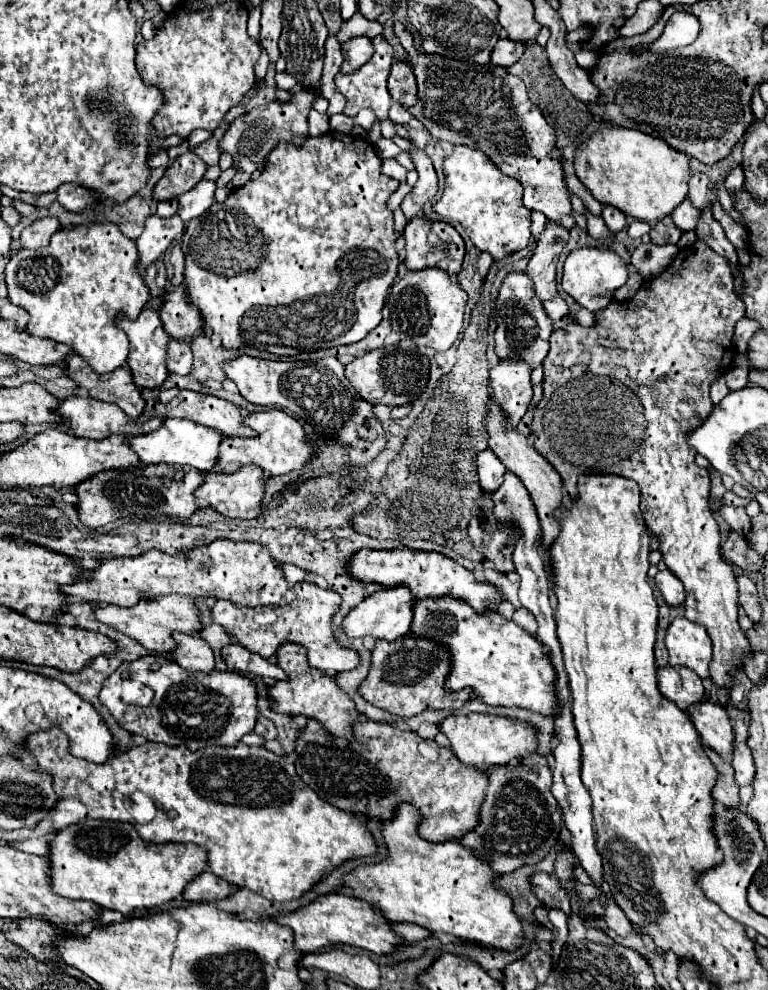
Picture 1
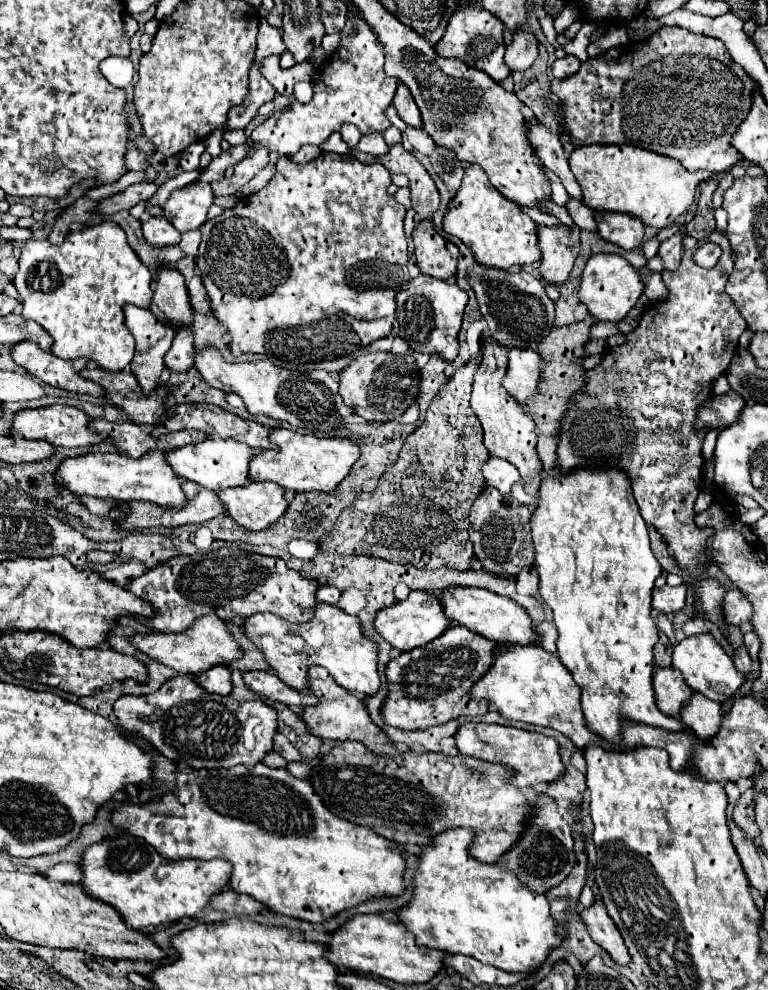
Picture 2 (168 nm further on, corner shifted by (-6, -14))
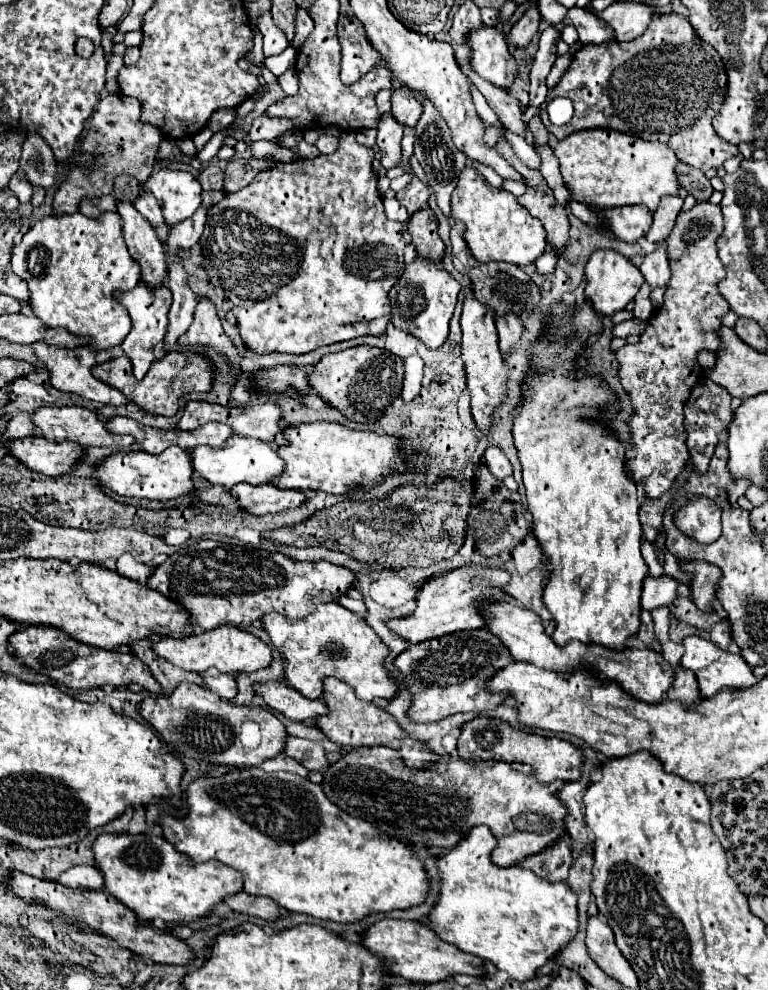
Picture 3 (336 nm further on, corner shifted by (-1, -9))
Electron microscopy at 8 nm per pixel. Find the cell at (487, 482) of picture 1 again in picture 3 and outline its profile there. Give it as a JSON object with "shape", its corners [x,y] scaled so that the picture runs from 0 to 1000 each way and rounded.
{"shape":[[[635,453],[630,457],[630,467],[635,471],[635,475],[648,483],[656,485],[659,481],[667,481],[667,469],[661,467],[661,463],[656,461],[656,457],[651,453]]]}

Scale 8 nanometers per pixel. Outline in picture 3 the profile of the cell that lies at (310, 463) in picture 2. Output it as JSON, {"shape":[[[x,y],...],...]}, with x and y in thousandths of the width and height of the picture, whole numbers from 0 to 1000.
{"shape":[[[411,426],[375,430],[370,432],[370,442],[375,448],[362,453],[362,461],[370,465],[370,475],[354,487],[362,493],[451,499],[466,491],[487,491],[500,479],[526,475],[526,461],[518,457],[521,446],[513,440],[458,434],[432,426]]]}

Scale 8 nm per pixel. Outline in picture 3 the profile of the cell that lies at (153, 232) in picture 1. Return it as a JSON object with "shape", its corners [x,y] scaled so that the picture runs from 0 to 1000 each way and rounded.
{"shape":[[[190,194],[182,196],[182,200],[174,204],[174,210],[198,226],[198,230],[216,228],[211,212],[208,212],[208,206],[203,204],[203,200],[198,196],[190,196]]]}

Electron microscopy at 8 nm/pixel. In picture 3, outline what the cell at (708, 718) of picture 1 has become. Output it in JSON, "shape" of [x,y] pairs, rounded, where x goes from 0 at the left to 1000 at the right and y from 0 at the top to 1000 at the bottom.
{"shape":[[[880,673],[878,677],[880,677],[880,687],[878,687],[878,693],[867,701],[870,707],[880,707],[891,713],[904,713],[904,711],[914,709],[906,683],[898,677],[891,677],[885,673]]]}

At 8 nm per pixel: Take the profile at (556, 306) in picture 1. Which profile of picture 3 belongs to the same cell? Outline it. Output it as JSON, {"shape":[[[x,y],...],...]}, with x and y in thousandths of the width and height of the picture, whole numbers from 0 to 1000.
{"shape":[[[711,253],[701,263],[698,263],[698,275],[701,277],[719,277],[721,269],[724,269],[727,259],[721,259],[719,253]]]}

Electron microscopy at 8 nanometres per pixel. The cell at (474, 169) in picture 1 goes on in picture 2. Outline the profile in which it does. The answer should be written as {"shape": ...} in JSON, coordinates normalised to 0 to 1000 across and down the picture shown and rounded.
{"shape":[[[624,167],[605,171],[603,187],[577,221],[577,233],[598,239],[616,254],[618,264],[632,270],[665,272],[668,268],[691,268],[704,262],[694,221],[678,215],[673,205],[665,205],[645,189],[639,189],[632,173]]]}

